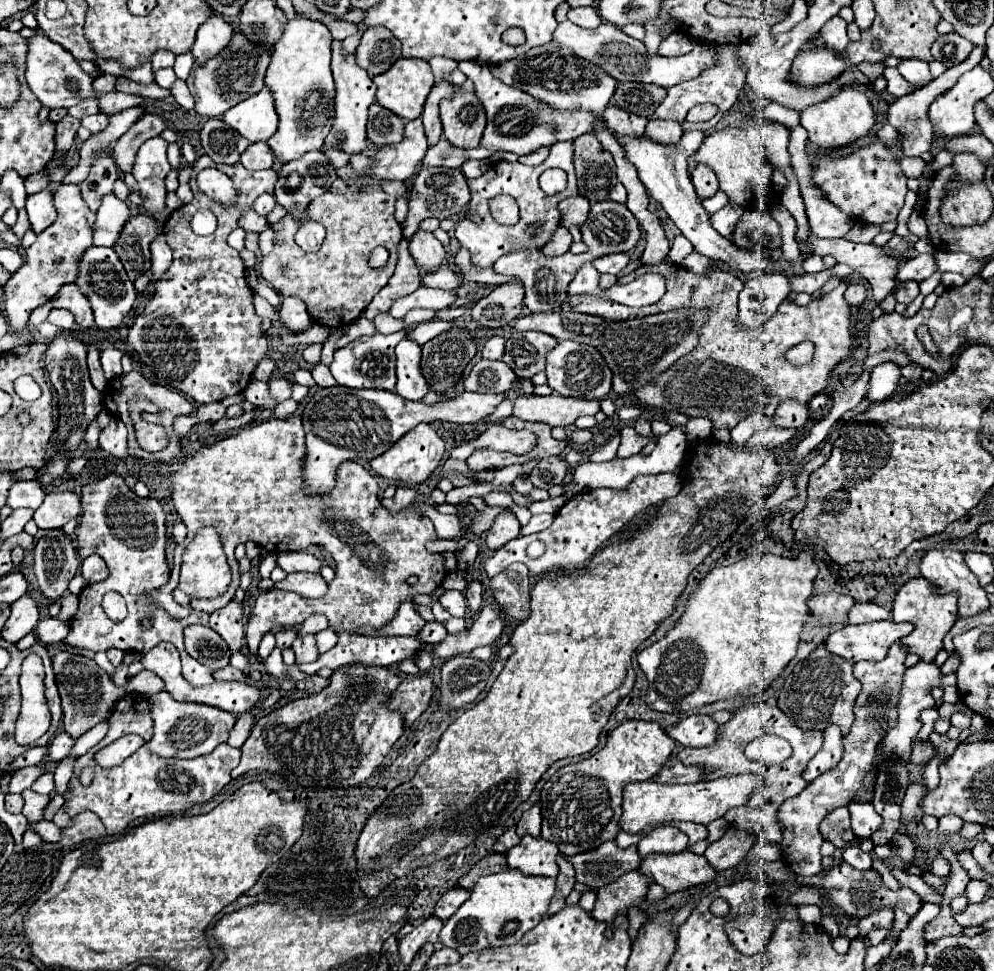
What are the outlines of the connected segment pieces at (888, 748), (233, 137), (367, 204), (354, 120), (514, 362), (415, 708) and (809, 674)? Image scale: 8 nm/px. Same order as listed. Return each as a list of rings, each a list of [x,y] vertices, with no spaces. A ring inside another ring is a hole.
[[[919,661],[915,663],[913,667],[909,667],[905,671],[905,677],[903,677],[903,689],[901,689],[901,697],[899,697],[899,703],[897,703],[897,713],[899,713],[899,721],[897,721],[897,727],[893,727],[885,737],[883,737],[883,743],[885,743],[885,753],[891,755],[891,757],[901,757],[903,761],[909,761],[909,755],[911,755],[911,741],[915,739],[915,735],[919,733],[921,729],[921,719],[919,719],[919,713],[923,709],[931,709],[935,707],[935,699],[931,697],[931,689],[933,687],[939,687],[941,685],[941,671],[937,667],[935,661]]]
[[[207,119],[201,127],[201,145],[215,163],[233,165],[249,147],[249,141],[245,141],[245,137],[241,137],[233,127],[225,125],[225,121]]]
[[[337,177],[327,193],[307,205],[309,217],[327,229],[327,237],[317,253],[305,253],[297,245],[295,233],[299,231],[301,221],[287,215],[273,225],[273,229],[277,229],[275,247],[261,261],[259,271],[262,278],[284,298],[295,296],[303,299],[313,321],[325,327],[343,327],[357,321],[375,293],[387,285],[395,271],[397,243],[403,237],[401,225],[393,215],[395,197],[407,189],[395,181],[373,181],[371,177],[367,177],[363,183],[367,183],[367,189],[347,185],[341,181],[341,177]],[[377,245],[387,247],[391,255],[385,267],[373,269],[369,267],[369,255]]]
[[[333,41],[333,79],[335,79],[335,117],[331,131],[325,139],[325,149],[345,151],[349,155],[363,153],[369,145],[365,123],[367,123],[367,107],[375,101],[375,85],[367,71],[355,63],[355,57],[345,53],[341,41]]]
[[[541,331],[513,333],[505,345],[503,361],[519,379],[531,379],[545,369],[547,353],[557,345],[557,339]]]
[[[425,675],[405,677],[399,689],[393,693],[389,707],[399,709],[403,713],[405,723],[411,725],[427,709],[431,695],[433,695],[433,681],[429,677]]]
[[[819,645],[811,655],[799,661],[793,669],[793,675],[785,679],[785,689],[781,689],[779,707],[781,711],[795,721],[801,729],[819,729],[823,731],[829,723],[837,723],[843,735],[853,725],[853,703],[861,691],[861,683],[853,675],[853,665]]]

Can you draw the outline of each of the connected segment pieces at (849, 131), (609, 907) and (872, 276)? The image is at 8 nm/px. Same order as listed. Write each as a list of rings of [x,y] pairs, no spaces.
[[[853,85],[841,87],[833,97],[827,97],[825,101],[817,105],[809,105],[801,113],[801,125],[809,131],[809,139],[823,147],[823,149],[839,149],[847,143],[853,143],[855,139],[867,135],[871,127],[875,125],[875,113],[871,109],[871,103],[865,93],[857,91]]]
[[[638,870],[623,874],[617,881],[597,891],[597,903],[591,915],[599,921],[613,923],[617,913],[627,913],[627,907],[640,907],[649,881],[651,879],[647,875],[641,875]]]
[[[809,233],[809,241],[805,241],[805,245],[809,245],[809,249],[813,249],[813,253],[819,255],[819,257],[831,255],[831,257],[837,259],[837,263],[847,263],[847,265],[855,267],[871,283],[873,299],[875,299],[877,305],[895,289],[895,273],[897,273],[901,257],[895,259],[889,251],[875,247],[873,243],[863,245],[863,243],[851,243],[851,241],[845,241],[845,239],[817,239]]]

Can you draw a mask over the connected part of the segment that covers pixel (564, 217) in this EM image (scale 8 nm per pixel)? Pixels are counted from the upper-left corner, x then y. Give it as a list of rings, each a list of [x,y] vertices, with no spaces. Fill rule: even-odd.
[[[575,195],[575,197],[561,201],[559,211],[561,211],[561,225],[565,225],[567,229],[571,225],[581,227],[589,215],[589,201],[581,195]]]

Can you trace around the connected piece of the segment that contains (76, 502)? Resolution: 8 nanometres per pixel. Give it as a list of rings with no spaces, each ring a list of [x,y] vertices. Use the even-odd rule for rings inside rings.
[[[53,491],[47,495],[43,505],[35,511],[33,521],[39,529],[59,529],[69,519],[79,517],[83,511],[81,497],[71,491]]]

